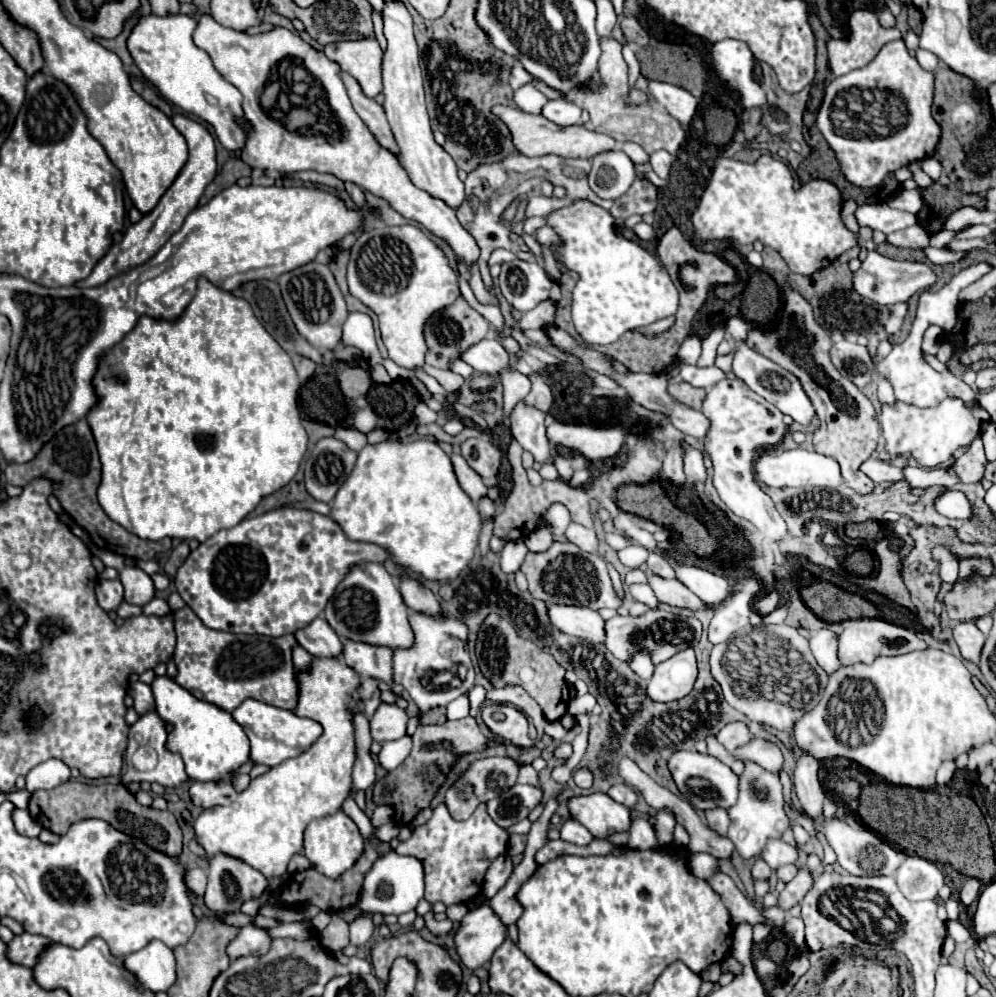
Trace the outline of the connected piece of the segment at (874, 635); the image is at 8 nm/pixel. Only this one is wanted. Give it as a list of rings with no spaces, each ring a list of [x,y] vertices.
[[[859,618],[859,620],[845,620],[843,622],[843,632],[839,634],[839,648],[837,648],[837,658],[843,666],[849,664],[871,664],[879,656],[897,656],[897,654],[907,654],[913,650],[923,650],[927,644],[909,628],[897,626],[893,622],[881,620],[881,618]]]

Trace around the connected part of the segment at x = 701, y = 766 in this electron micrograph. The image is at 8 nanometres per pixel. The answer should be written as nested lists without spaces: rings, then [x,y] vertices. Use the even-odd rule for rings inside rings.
[[[679,750],[671,756],[669,770],[671,770],[673,780],[675,780],[677,788],[681,790],[681,794],[687,796],[691,806],[697,810],[713,810],[713,808],[729,810],[737,802],[739,776],[729,766],[725,766],[721,760],[717,760],[709,754]]]

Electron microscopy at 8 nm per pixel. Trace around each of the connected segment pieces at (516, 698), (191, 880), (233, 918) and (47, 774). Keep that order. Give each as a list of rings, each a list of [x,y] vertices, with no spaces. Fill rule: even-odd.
[[[505,686],[505,688],[493,688],[487,692],[487,698],[497,704],[509,704],[515,706],[517,710],[525,712],[525,716],[535,724],[539,738],[543,736],[543,726],[545,726],[545,716],[541,712],[541,706],[521,688],[521,686]]]
[[[195,868],[195,870],[189,870],[187,872],[189,876],[185,876],[185,886],[189,888],[191,894],[195,896],[203,896],[205,894],[205,886],[207,886],[207,876],[201,868]]]
[[[237,912],[237,914],[229,914],[229,916],[225,916],[223,918],[227,924],[231,924],[231,926],[245,926],[245,924],[253,924],[253,916],[247,916],[247,914],[241,914],[241,912]]]
[[[47,760],[39,766],[35,766],[27,776],[27,790],[29,792],[35,792],[35,790],[51,790],[63,782],[67,782],[71,778],[71,772],[69,772],[69,766],[63,764],[61,760]]]

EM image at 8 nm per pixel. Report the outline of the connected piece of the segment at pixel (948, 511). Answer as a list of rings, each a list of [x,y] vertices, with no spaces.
[[[945,492],[935,500],[935,508],[939,514],[949,518],[971,518],[971,504],[963,492]]]

